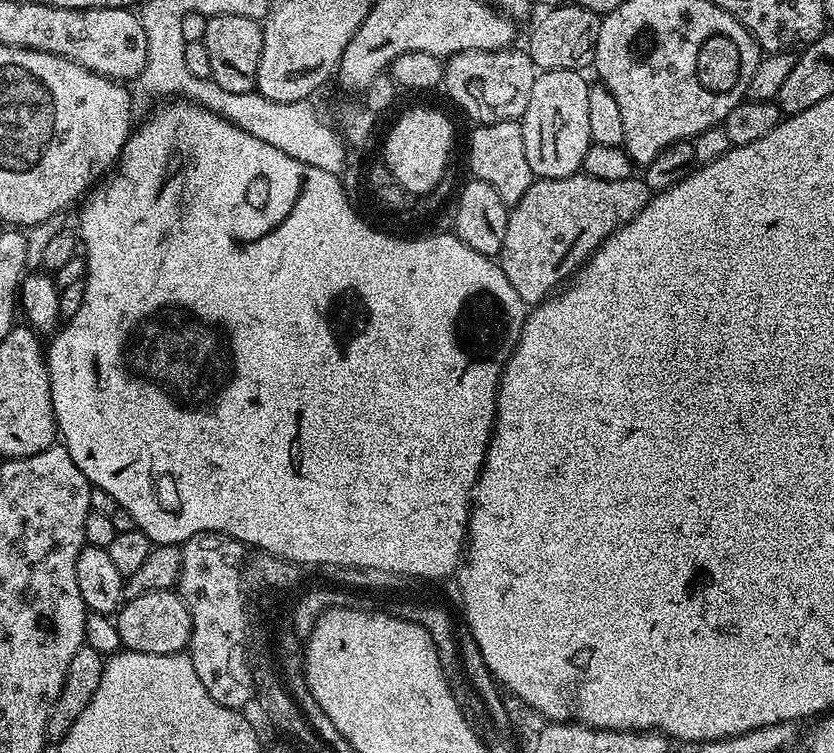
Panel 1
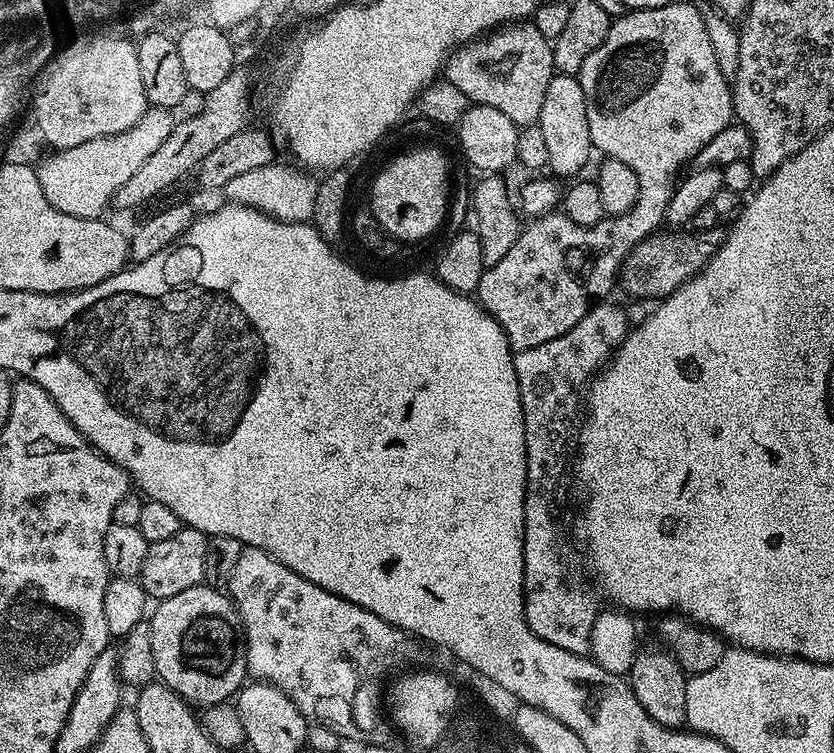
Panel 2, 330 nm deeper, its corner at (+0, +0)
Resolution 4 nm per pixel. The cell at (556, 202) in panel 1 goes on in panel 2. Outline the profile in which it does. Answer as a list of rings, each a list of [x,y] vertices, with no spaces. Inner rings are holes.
[[[717,226],[709,232],[697,234],[692,230],[657,230],[647,236],[624,260],[618,277],[619,287],[624,287],[628,296],[637,296],[644,300],[649,296],[652,302],[659,302],[674,290],[678,290],[690,278],[694,278],[714,258],[714,254],[722,246],[728,236],[728,228]]]

